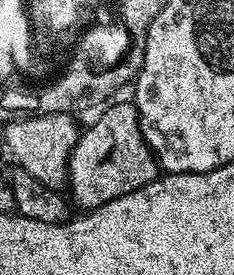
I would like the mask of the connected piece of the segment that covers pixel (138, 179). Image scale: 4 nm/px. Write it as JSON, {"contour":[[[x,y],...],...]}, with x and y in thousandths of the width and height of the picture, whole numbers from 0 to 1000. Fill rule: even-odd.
{"contour":[[[568,378],[470,385],[449,385],[427,407],[449,404],[363,476],[355,465],[291,571],[282,665],[342,760],[432,753],[538,702],[573,702],[573,687],[607,687],[607,673],[645,665],[675,636],[658,567],[607,509]]]}

